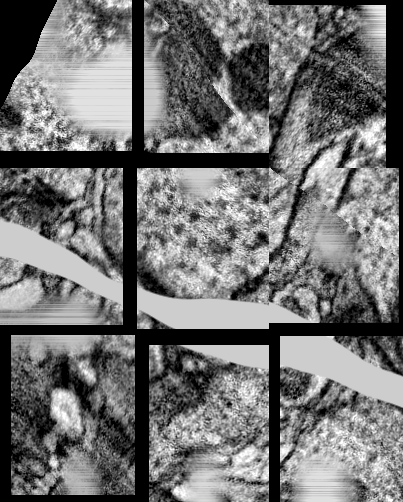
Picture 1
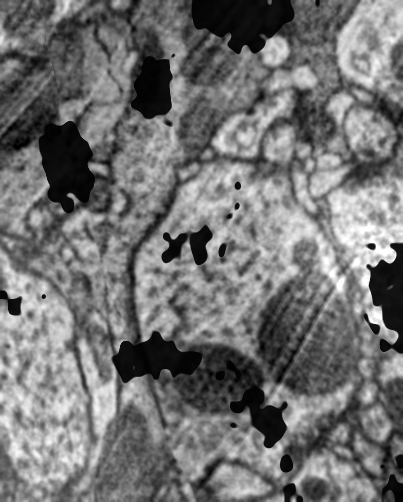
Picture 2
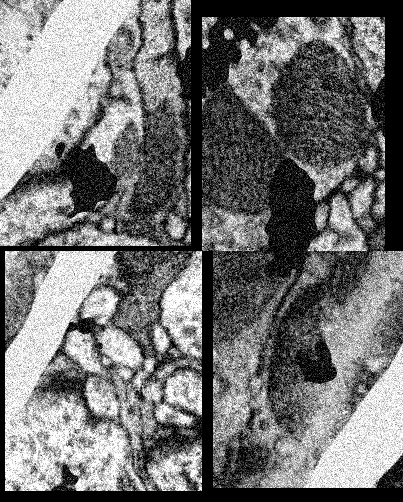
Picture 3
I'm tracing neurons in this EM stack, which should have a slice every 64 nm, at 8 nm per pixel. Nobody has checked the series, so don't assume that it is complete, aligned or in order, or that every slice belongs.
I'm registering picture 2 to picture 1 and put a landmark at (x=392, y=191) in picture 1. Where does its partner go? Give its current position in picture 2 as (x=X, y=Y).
(x=42, y=378)

